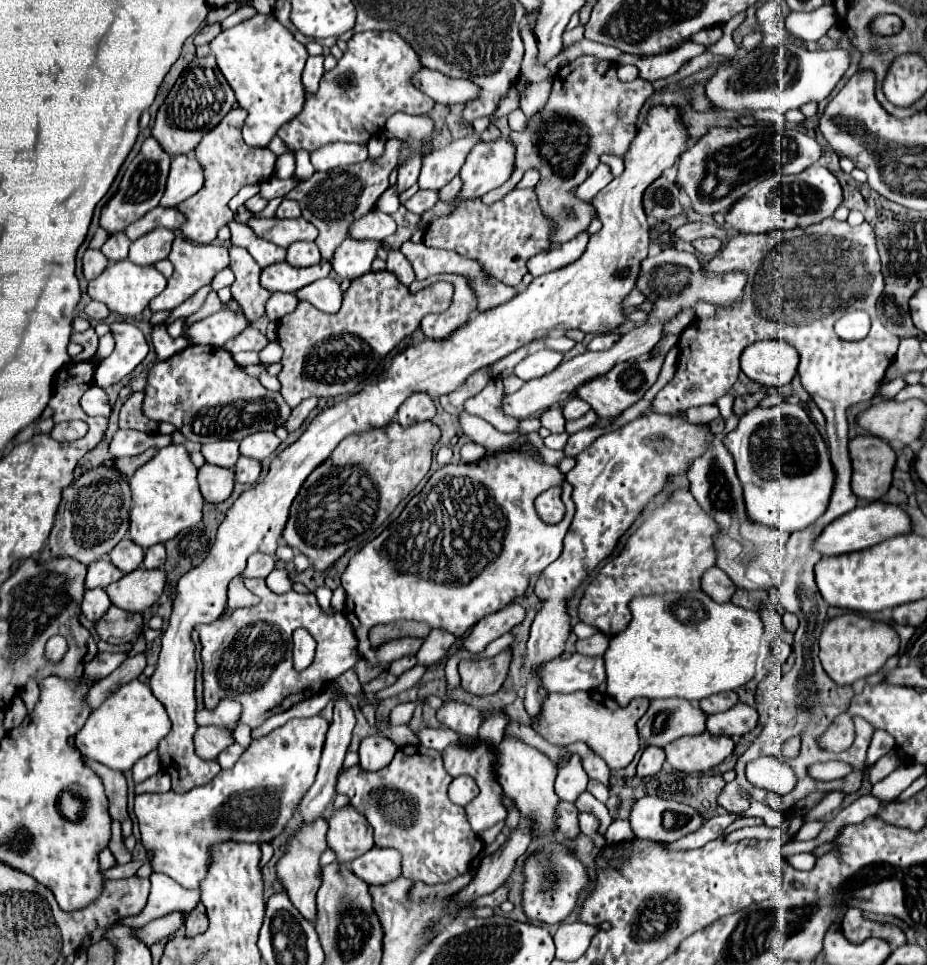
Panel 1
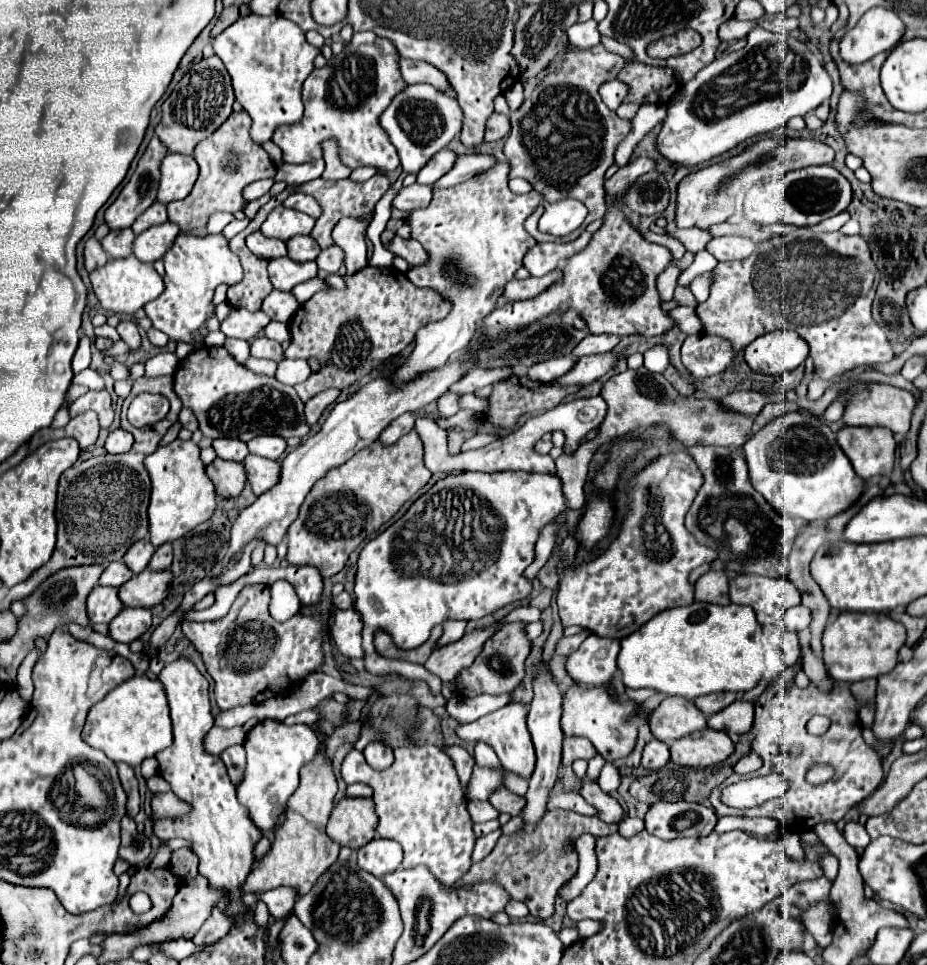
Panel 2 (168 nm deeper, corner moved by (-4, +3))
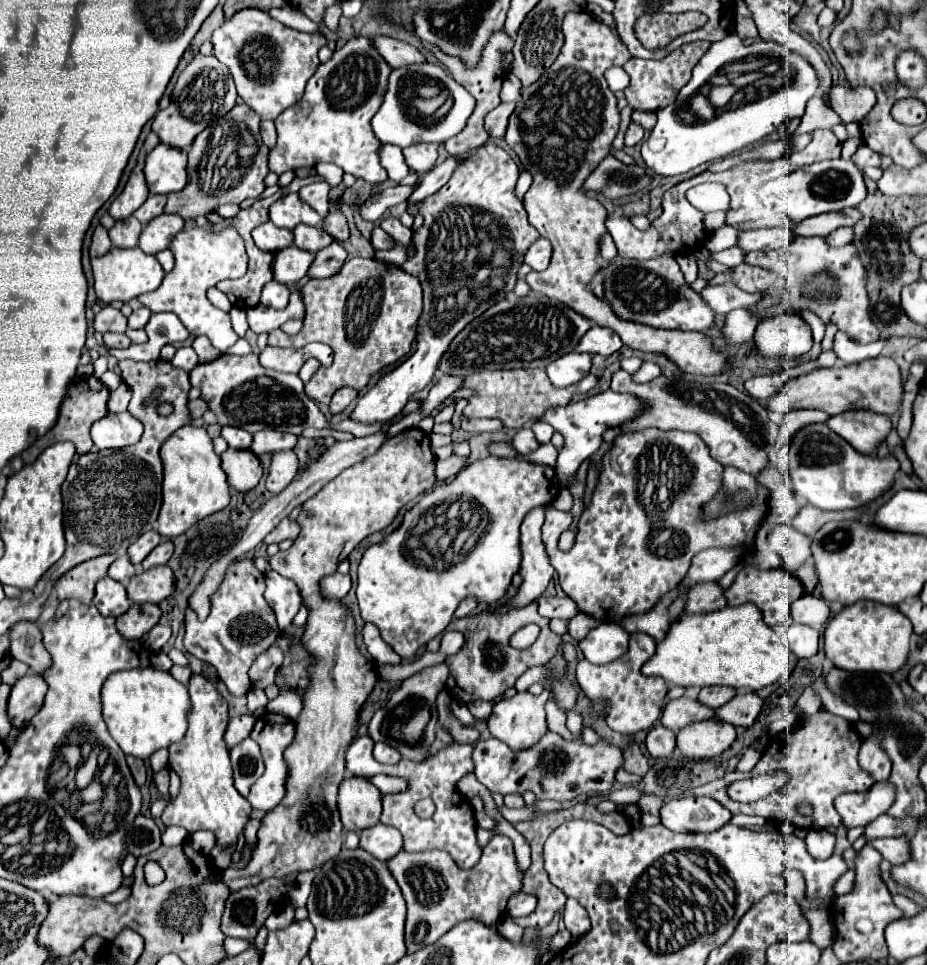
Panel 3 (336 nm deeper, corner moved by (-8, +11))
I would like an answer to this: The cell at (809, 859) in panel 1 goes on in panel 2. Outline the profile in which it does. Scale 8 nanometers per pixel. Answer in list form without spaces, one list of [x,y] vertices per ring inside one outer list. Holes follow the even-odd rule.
[[[827,854],[827,856],[823,856],[821,866],[823,866],[823,870],[825,870],[827,880],[831,880],[831,882],[833,882],[833,880],[837,878],[837,858],[835,858],[833,854]]]

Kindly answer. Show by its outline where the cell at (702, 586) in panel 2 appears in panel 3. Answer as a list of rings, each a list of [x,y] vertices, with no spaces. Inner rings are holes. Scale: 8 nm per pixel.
[[[699,582],[699,586],[693,586],[687,594],[685,612],[713,612],[725,606],[725,590],[719,582]]]

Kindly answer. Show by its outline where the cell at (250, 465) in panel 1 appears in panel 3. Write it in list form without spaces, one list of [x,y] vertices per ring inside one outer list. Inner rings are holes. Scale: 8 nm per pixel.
[[[283,450],[283,452],[271,454],[271,464],[269,464],[265,488],[271,494],[279,494],[281,490],[287,488],[287,484],[291,484],[295,480],[297,468],[299,468],[299,460],[293,454],[293,450]]]

